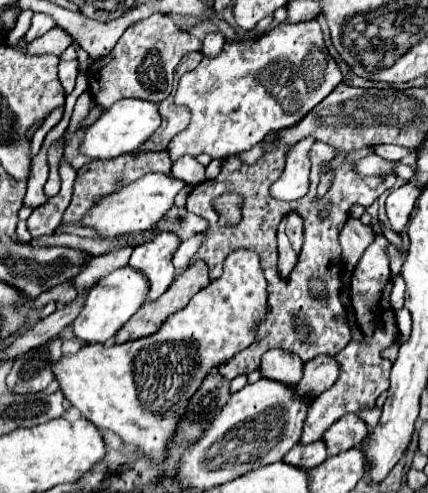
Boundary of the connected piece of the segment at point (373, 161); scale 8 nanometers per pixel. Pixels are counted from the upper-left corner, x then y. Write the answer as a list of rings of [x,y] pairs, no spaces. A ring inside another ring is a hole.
[[[371,154],[362,158],[353,164],[354,170],[360,176],[372,176],[380,174],[393,174],[393,169],[397,164],[396,161],[389,161],[379,157],[376,154]]]

